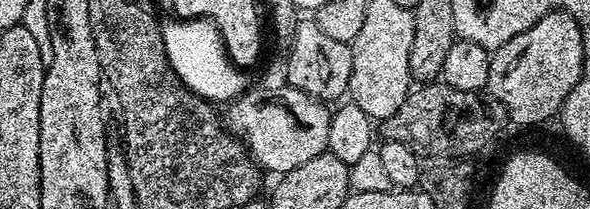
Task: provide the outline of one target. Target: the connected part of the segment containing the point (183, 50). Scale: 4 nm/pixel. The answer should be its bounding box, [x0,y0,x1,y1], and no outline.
[160,18,250,104]

